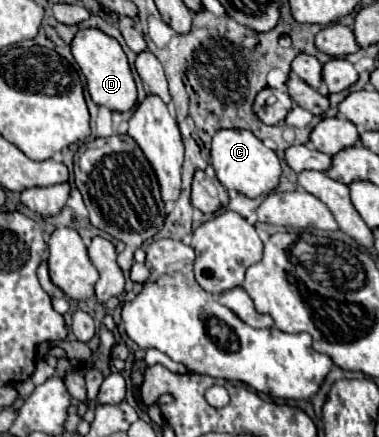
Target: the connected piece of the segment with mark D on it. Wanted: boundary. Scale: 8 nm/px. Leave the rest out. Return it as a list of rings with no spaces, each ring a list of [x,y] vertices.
[[[84,28],[72,40],[72,54],[74,54],[82,74],[86,76],[88,92],[90,92],[90,98],[94,100],[94,104],[106,106],[112,112],[128,112],[136,106],[138,92],[136,92],[134,78],[132,78],[132,70],[130,70],[130,64],[128,64],[128,58],[124,54],[122,46],[114,38],[106,36],[104,32],[96,30],[96,28]]]

